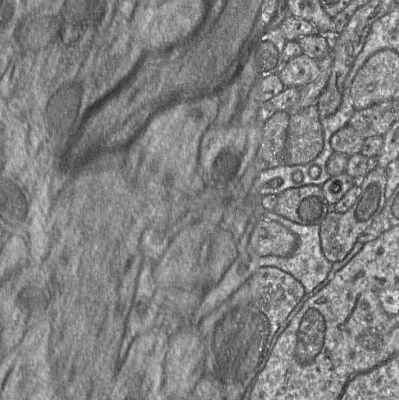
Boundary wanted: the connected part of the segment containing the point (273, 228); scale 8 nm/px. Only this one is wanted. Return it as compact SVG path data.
M260 219L250 235L249 246L260 256L288 256L297 246L297 236L278 222Z

